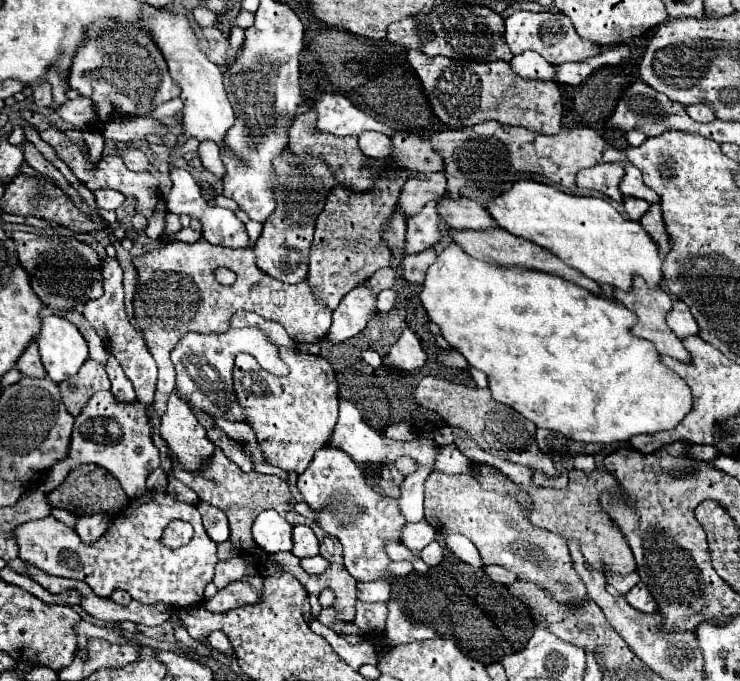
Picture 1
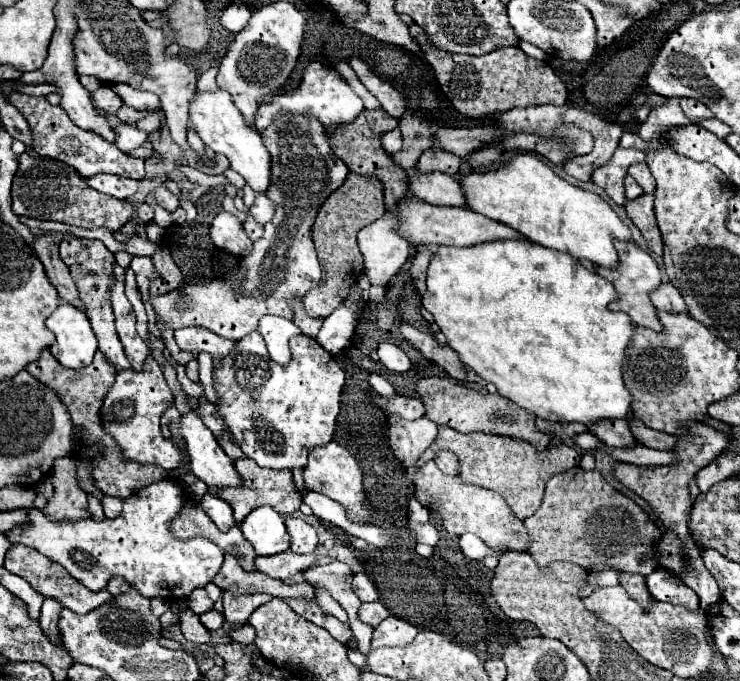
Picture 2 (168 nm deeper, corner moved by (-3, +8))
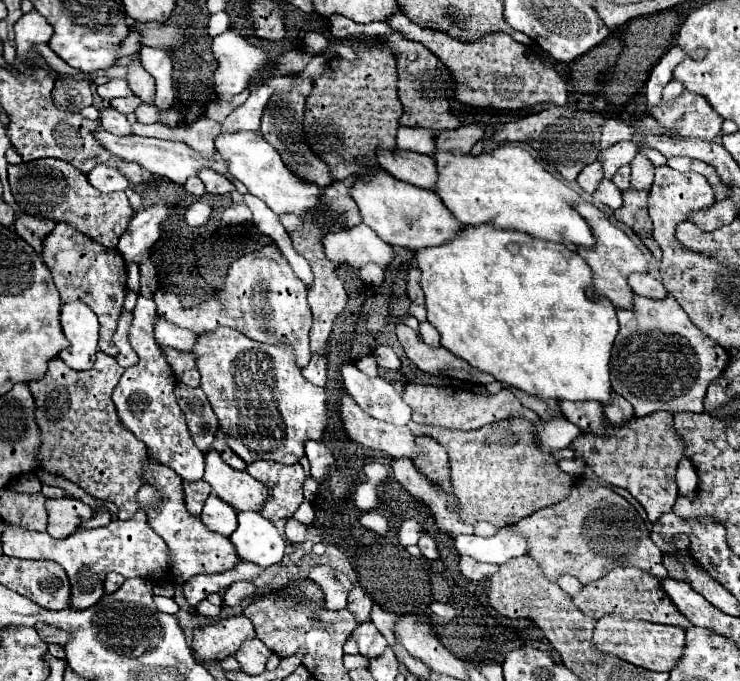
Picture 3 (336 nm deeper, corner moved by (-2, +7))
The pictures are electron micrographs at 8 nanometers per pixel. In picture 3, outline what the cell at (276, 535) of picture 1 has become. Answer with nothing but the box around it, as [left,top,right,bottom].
[231,512,289,568]

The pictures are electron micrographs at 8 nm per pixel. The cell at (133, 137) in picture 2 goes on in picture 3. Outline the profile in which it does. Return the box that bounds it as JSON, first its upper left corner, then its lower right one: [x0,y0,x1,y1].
[101,108,133,136]

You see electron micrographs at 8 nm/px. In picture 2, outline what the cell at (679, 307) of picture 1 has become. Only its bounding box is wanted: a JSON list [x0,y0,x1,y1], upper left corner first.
[650,283,688,313]

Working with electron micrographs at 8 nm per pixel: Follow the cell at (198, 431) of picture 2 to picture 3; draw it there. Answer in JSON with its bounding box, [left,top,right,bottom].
[203,448,267,510]

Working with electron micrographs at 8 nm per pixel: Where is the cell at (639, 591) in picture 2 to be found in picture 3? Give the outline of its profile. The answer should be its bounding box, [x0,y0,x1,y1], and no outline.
[573,566,691,628]

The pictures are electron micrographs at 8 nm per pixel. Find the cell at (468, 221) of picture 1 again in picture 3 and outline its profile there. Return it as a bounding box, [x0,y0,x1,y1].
[377,150,437,192]

